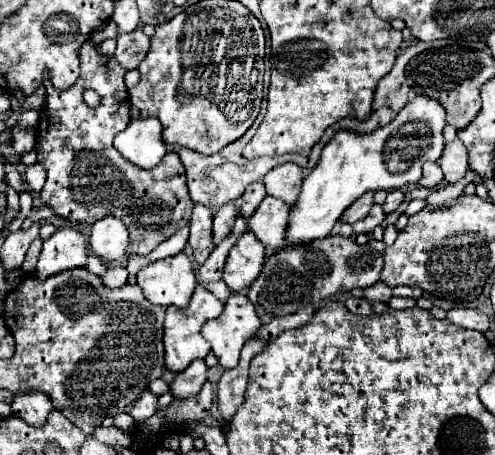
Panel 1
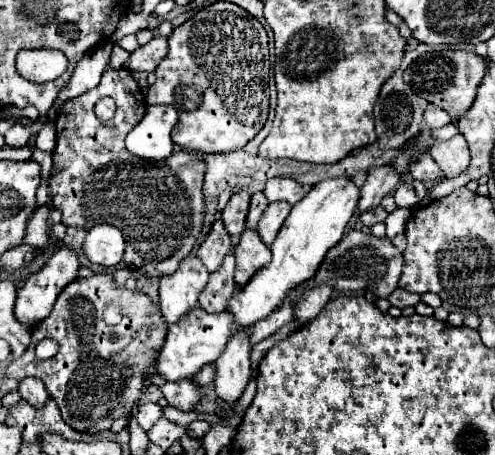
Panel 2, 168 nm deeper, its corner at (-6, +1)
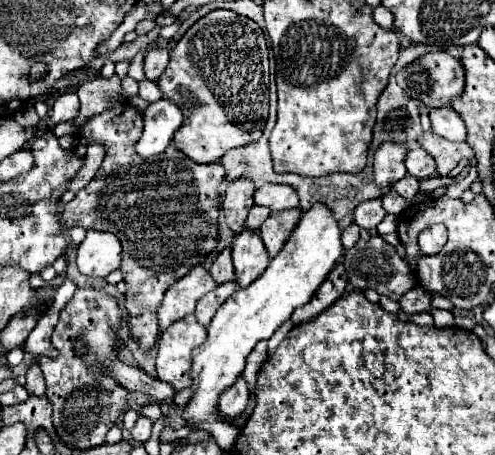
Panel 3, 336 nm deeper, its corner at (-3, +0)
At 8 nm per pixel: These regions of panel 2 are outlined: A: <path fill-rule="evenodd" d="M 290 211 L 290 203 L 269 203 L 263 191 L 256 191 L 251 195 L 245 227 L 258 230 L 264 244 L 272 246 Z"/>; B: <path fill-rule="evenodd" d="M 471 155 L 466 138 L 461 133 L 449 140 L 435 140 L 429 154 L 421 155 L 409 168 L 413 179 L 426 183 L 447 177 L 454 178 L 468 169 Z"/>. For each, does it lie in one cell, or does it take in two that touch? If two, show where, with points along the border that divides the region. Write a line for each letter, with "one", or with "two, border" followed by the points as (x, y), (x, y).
A: two, border (269, 203), (259, 216), (256, 225), (257, 229)
B: two, border (429, 154), (438, 166), (444, 177)

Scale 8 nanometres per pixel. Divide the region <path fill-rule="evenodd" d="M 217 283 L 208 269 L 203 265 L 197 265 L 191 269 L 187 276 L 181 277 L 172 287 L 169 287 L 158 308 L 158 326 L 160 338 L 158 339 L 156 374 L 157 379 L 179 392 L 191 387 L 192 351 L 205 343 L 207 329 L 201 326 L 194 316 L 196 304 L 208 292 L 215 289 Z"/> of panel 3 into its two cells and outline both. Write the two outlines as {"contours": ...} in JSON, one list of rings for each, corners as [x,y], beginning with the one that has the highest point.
{"contours":[[[[197,265],[187,276],[181,277],[172,287],[169,287],[158,308],[158,326],[160,333],[169,325],[194,315],[196,304],[208,292],[215,289],[217,283],[208,269]]],[[[194,315],[169,325],[158,339],[157,379],[179,392],[191,387],[192,351],[205,343],[207,329]]]]}

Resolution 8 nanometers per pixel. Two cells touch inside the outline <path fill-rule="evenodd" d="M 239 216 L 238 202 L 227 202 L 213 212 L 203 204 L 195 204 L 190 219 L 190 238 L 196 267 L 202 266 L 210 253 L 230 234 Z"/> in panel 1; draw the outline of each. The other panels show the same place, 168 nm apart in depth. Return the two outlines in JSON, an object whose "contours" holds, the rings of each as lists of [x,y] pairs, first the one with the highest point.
{"contours":[[[[227,202],[213,213],[213,239],[216,244],[230,234],[239,216],[238,202]]],[[[195,204],[190,219],[190,238],[196,267],[202,266],[216,247],[213,239],[213,211],[203,204]]]]}

